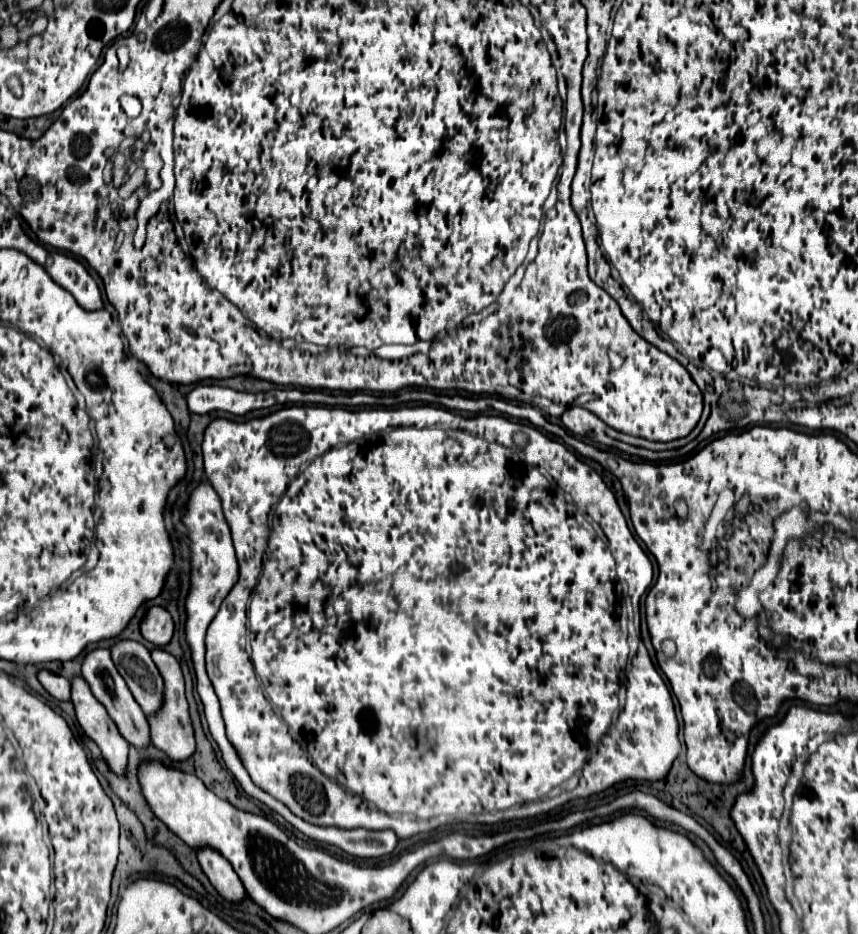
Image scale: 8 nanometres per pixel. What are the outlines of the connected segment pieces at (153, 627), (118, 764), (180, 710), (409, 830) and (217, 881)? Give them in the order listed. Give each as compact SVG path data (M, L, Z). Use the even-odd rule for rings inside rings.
M152 606L140 620L140 632L154 646L164 646L172 638L174 622L162 606Z
M74 676L70 680L70 688L72 688L70 700L74 704L78 724L82 726L86 736L100 746L110 768L116 774L122 774L128 758L128 742L120 736L106 708L92 696L92 690L88 688L88 682L82 680L82 676Z
M154 648L152 660L164 678L164 706L160 706L160 712L156 712L156 716L146 716L146 720L150 724L150 740L156 748L166 752L170 756L170 760L180 762L180 760L190 758L196 748L194 730L192 730L192 722L188 716L188 702L184 696L184 676L182 676L182 670L180 670L180 664L176 662L176 658L172 654L168 654L166 650Z
M424 404L424 406L414 406L414 408L406 408L406 406L404 406L404 408L396 408L396 410L388 410L388 408L370 408L370 410L348 410L348 408L326 408L326 406L288 406L288 408L282 408L282 410L278 410L278 412L272 412L272 414L268 414L268 416L262 416L262 418L252 418L252 420L246 420L246 422L232 422L232 420L226 420L226 418L216 418L216 420L212 420L212 422L210 422L210 424L208 424L208 428L206 428L206 430L204 430L204 442L202 442L202 456L204 456L204 472L206 472L206 478L208 478L208 480L210 480L210 484L212 484L212 486L214 486L214 490L216 490L216 492L218 492L218 496L220 496L220 500L222 500L222 508L224 508L224 516L226 516L226 520L228 520L228 526L230 526L230 530L232 530L232 540L234 540L234 548L236 548L236 558L238 558L238 564L240 564L240 578L238 578L238 582L236 582L236 586L234 586L234 588L232 588L232 592L230 592L230 594L228 594L228 596L226 596L226 598L224 598L224 602L222 602L222 606L220 606L220 610L218 610L218 614L216 614L216 616L214 616L214 620L212 620L212 624L210 624L210 626L208 626L208 634L206 634L206 670L208 670L208 676L210 676L210 682L212 682L212 686L214 686L214 690L216 690L216 696L218 696L218 700L220 700L220 708L222 708L222 718L224 718L224 724L226 724L226 736L228 736L228 740L230 740L230 742L232 742L232 746L234 746L234 748L236 748L236 752L238 752L238 756L240 756L240 760L242 760L242 764L244 764L244 768L246 768L246 772L248 772L248 774L250 774L250 778L252 778L252 782L254 782L254 784L256 784L256 786L258 786L258 788L262 788L262 790L264 790L264 792L268 792L268 794L270 794L270 796L274 796L274 798L276 798L276 800L280 800L280 802L282 802L282 804L284 804L284 806L288 806L288 808L290 808L290 812L292 812L292 814L296 814L296 816L298 816L298 818L302 818L302 820L306 820L306 822L310 822L310 824L316 824L316 826L338 826L338 828L368 828L368 830L384 830L384 828L392 828L392 830L394 830L394 832L396 832L396 834L398 834L398 838L399 838L399 839L407 839L407 838L410 838L410 837L412 837L412 834L420 834L420 833L426 833L426 832L431 832L431 831L433 831L433 830L435 830L435 829L437 829L437 828L438 828L438 827L441 827L441 826L445 826L445 825L451 825L451 824L456 824L456 822L457 822L457 823L462 823L462 822L468 822L468 823L473 823L473 824L476 824L476 823L480 823L480 824L496 824L496 822L502 822L502 820L514 820L514 818L530 818L530 816L538 816L538 815L541 815L541 814L544 814L544 813L545 813L545 814L547 814L547 813L549 813L549 812L550 812L550 811L552 811L552 810L554 810L554 808L558 808L558 806L560 806L560 804L564 804L564 802L568 802L568 800L572 800L572 798L588 798L588 796L592 796L592 794L600 794L600 792L604 792L604 790L606 790L606 788L610 788L610 786L614 786L614 784L618 784L618 782L624 782L624 780L628 780L628 778L630 778L630 780L652 780L652 782L656 782L656 780L664 780L664 778L666 778L666 776L668 776L668 772L670 772L670 768L672 768L672 764L674 764L674 760L676 760L676 758L678 758L678 754L680 754L680 750L682 750L682 744L680 744L680 738L678 738L678 732L680 732L680 726L678 726L678 720L676 720L676 712L674 712L674 702L672 702L672 696L670 696L670 692L668 692L668 688L666 688L666 682L664 682L664 680L662 680L662 676L660 676L660 674L658 674L658 670L656 670L656 667L655 667L655 666L654 666L654 664L653 664L653 662L652 662L652 660L651 660L651 658L650 658L650 656L648 656L648 650L646 650L646 646L645 646L645 645L644 645L644 644L643 644L643 643L641 643L641 644L640 644L640 645L639 645L639 648L638 648L638 654L636 654L636 656L634 656L634 660L632 660L632 670L626 670L626 664L628 664L628 654L630 654L630 648L628 648L628 614L626 614L626 604L624 604L624 590L622 590L622 588L620 588L620 582L618 582L618 579L622 579L622 580L624 580L624 582L626 582L626 584L628 584L628 589L627 589L627 594L628 594L628 596L629 596L629 597L630 597L630 599L631 599L631 603L632 603L632 607L633 607L633 611L634 611L634 623L635 623L635 625L636 625L636 627L637 627L637 629L640 629L640 609L639 609L639 603L640 603L640 598L641 598L641 597L642 597L642 595L643 595L643 594L644 594L644 593L645 593L645 592L646 592L646 591L647 591L647 589L648 589L648 588L649 588L649 586L650 586L650 582L652 582L652 562L650 562L650 558L648 558L648 556L646 556L646 552L644 552L644 550L642 550L642 548L640 548L640 544L638 544L638 542L636 542L636 540L634 540L634 536L632 536L632 532L630 532L630 528L628 528L628 524L626 524L626 518L624 518L624 514L622 514L622 512L620 512L620 506L618 506L618 502L616 502L616 498L614 498L614 494L612 494L612 492L610 492L610 488L608 488L608 486L606 486L606 484L604 484L604 480L602 480L602 478L600 478L600 476L598 476L598 474L596 474L596 472L594 472L594 470L592 470L592 468L590 468L590 466L588 466L588 464L584 464L584 462L580 462L580 460L578 460L578 458L576 458L576 454L574 454L574 452L570 452L570 450L568 450L568 448L566 448L566 446L564 446L564 444L560 444L560 442L556 442L556 440L550 440L550 438L548 438L548 436L544 436L544 434L542 434L542 432L540 432L540 430L536 430L536 428L530 428L530 426L528 426L528 432L526 432L526 434L528 434L528 446L526 446L526 448L524 448L524 450L522 450L522 448L518 448L518 446L516 446L516 444L514 444L514 432L516 432L516 430L526 430L526 426L522 426L522 424L516 424L516 422L510 422L510 420L508 420L508 418L504 418L504 416L474 416L474 418L464 418L464 416L460 416L460 414L454 414L454 412L450 412L450 410L446 410L446 408L436 408L436 406L428 406L428 404ZM246 624L248 624L248 628L250 628L250 654L248 654L248 652L246 652ZM620 691L626 691L626 694L625 694L625 698L624 698L624 699L623 699L623 701L622 701L622 703L621 703L621 706L620 706L620 712L619 712L619 714L618 714L618 716L617 716L617 717L615 717L615 718L614 718L614 714L616 714L616 712L618 712L618 692L620 692Z
M208 846L196 848L196 858L198 858L202 870L206 872L206 876L210 878L210 882L214 884L214 888L224 898L228 898L232 902L238 902L246 896L246 890L244 890L240 878L236 876L232 864L224 862L214 848L208 848Z

